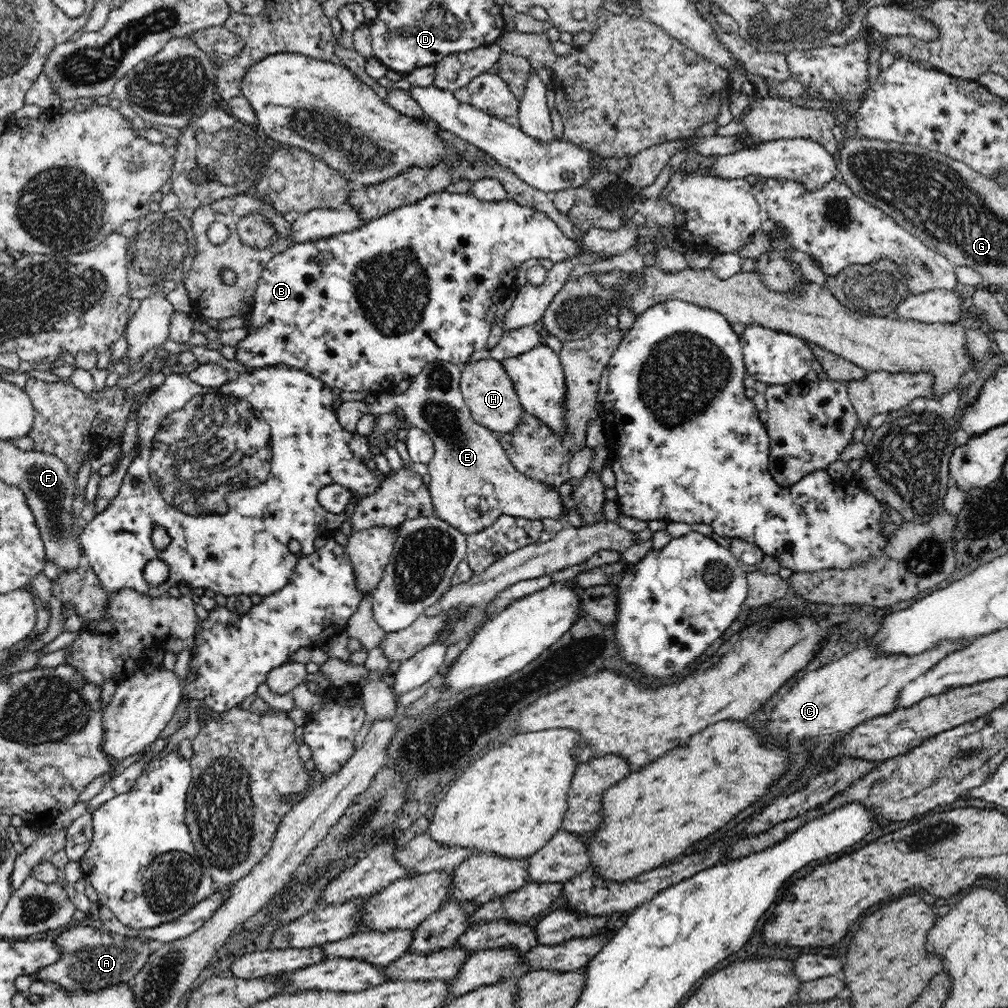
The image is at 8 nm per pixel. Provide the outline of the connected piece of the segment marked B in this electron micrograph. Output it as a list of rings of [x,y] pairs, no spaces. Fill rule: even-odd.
[[[439,191],[426,196],[415,204],[410,204],[388,212],[380,218],[369,220],[350,232],[340,233],[321,239],[294,243],[284,252],[272,258],[262,272],[255,288],[255,301],[251,314],[251,323],[248,324],[249,333],[245,340],[237,345],[236,358],[244,366],[254,369],[270,365],[284,364],[290,368],[310,373],[310,376],[321,380],[329,387],[340,388],[346,392],[369,392],[374,397],[393,393],[398,382],[411,380],[431,362],[444,361],[461,366],[476,350],[482,350],[490,328],[494,322],[494,312],[498,304],[508,298],[508,295],[517,291],[516,278],[524,262],[537,258],[544,262],[548,259],[552,264],[574,257],[578,254],[578,245],[566,237],[560,228],[542,211],[521,206],[518,202],[509,199],[500,201],[486,201],[478,199],[472,192],[455,194],[448,191]]]

